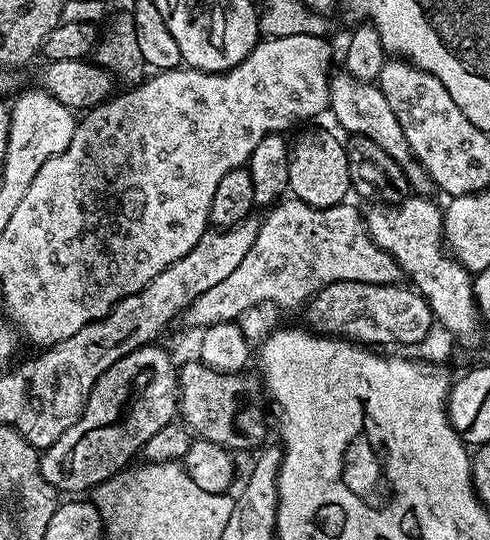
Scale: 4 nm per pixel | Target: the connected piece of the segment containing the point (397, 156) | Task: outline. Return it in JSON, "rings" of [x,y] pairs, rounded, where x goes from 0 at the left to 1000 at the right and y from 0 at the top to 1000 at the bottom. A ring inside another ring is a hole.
{"rings":[[[706,131],[694,137],[680,137],[671,144],[671,204],[684,220],[706,239],[704,244],[753,254],[755,261],[769,263],[802,294],[812,298],[816,309],[831,324],[835,344],[851,359],[871,359],[873,352],[884,352],[886,341],[873,330],[873,320],[841,291],[841,278],[829,250],[820,241],[820,231],[812,226],[802,202],[792,193],[786,176],[763,154],[743,154]]]}

